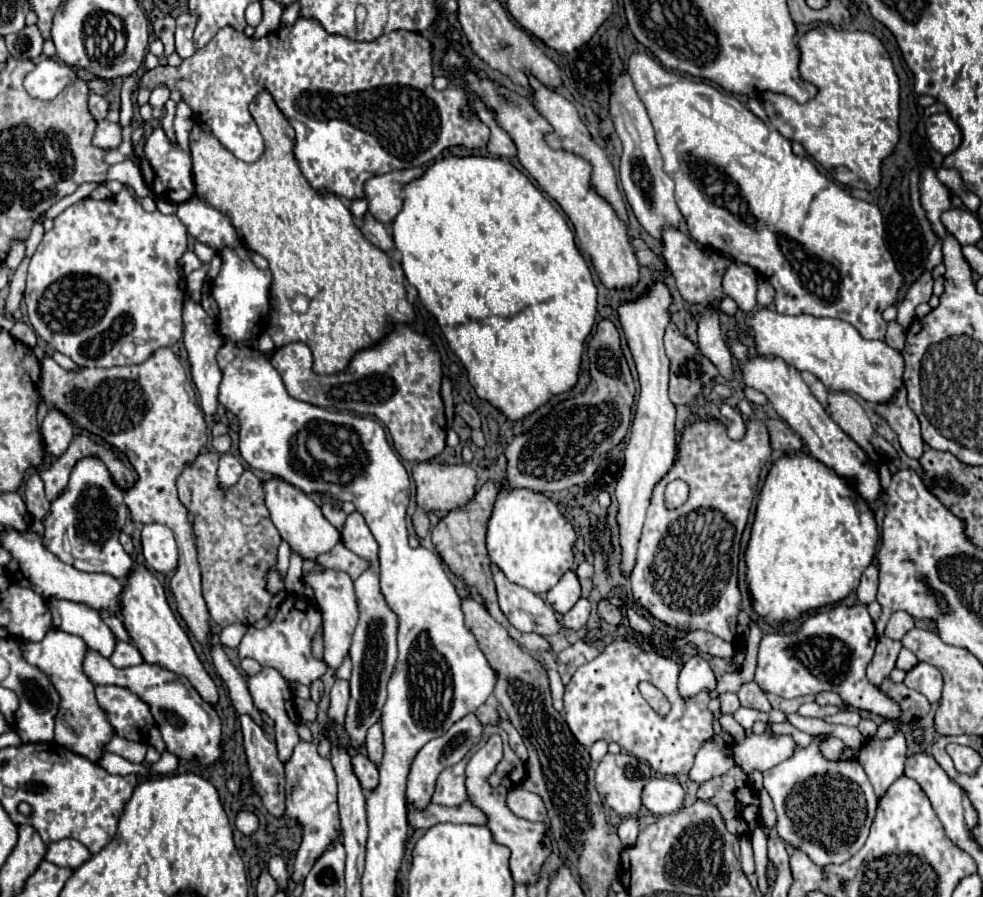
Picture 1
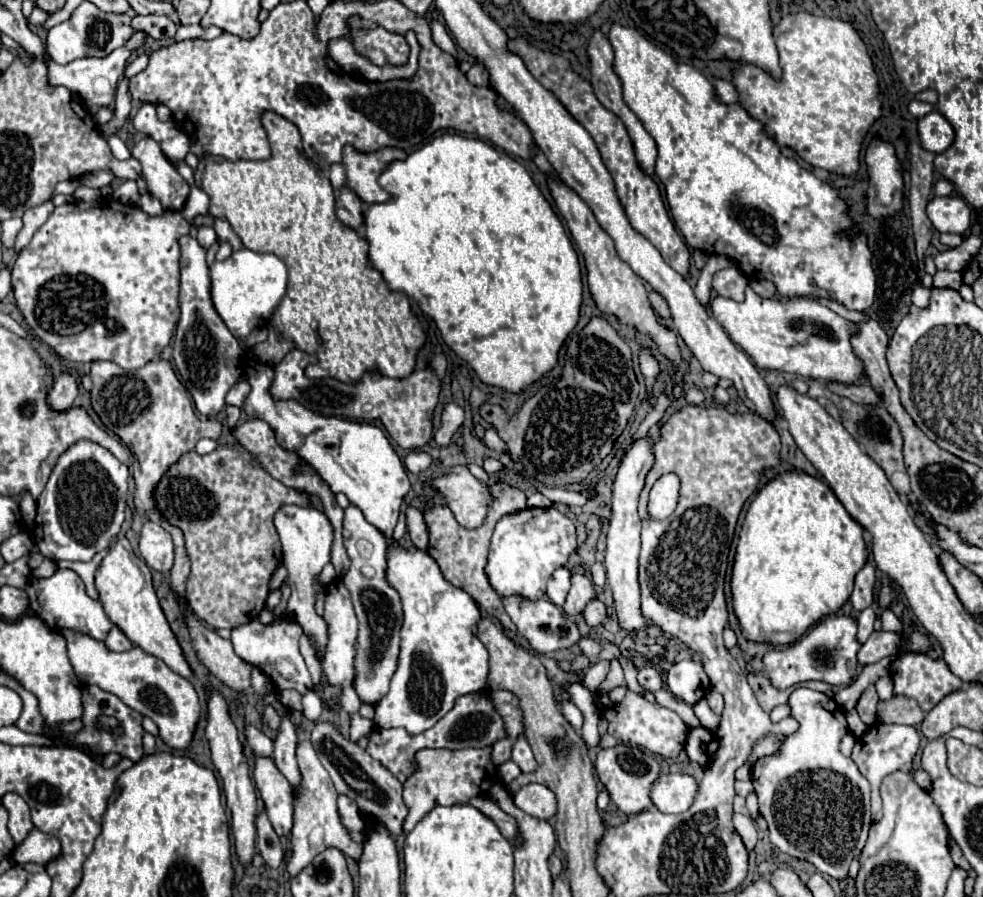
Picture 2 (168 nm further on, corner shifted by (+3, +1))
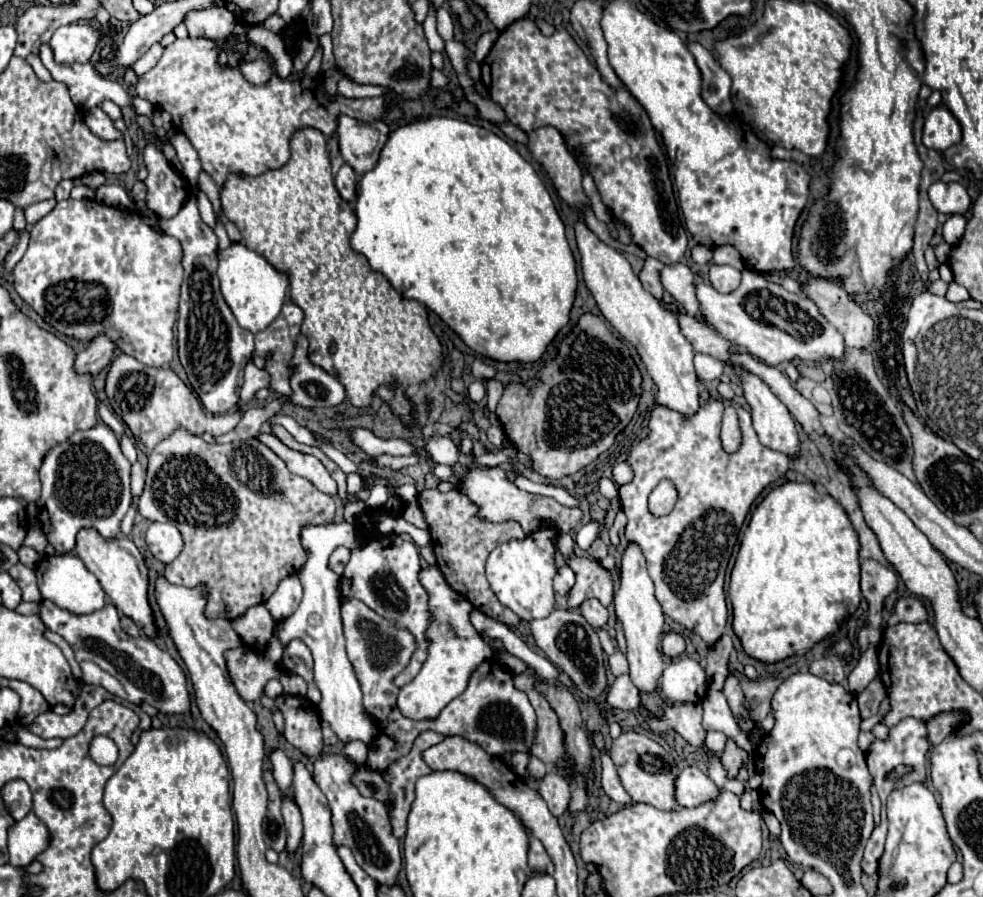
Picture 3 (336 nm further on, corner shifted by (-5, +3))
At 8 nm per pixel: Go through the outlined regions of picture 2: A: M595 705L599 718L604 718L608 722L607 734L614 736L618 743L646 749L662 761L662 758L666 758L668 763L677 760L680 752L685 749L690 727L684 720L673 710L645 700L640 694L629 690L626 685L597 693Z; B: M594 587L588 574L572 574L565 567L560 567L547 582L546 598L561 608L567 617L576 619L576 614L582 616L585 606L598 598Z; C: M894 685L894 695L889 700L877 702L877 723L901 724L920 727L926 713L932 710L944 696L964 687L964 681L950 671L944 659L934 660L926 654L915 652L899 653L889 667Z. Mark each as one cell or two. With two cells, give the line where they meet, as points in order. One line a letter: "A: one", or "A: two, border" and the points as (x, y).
A: one
B: two, border (572, 574), (570, 576), (570, 586), (561, 607)
C: two, border (894, 695), (903, 694), (912, 697), (925, 713)

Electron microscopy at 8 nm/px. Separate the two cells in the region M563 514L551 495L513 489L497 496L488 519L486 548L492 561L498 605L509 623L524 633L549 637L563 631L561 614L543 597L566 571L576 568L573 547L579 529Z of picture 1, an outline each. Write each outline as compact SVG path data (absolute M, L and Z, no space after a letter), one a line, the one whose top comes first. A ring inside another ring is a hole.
M528 489L499 494L486 533L486 548L492 564L503 571L509 582L537 595L546 595L566 571L576 568L573 547L579 529L563 514L562 507L551 495L532 493Z
M491 564L491 569L498 605L513 627L524 633L537 633L546 637L563 631L561 614L546 602L545 597L509 582L495 564Z

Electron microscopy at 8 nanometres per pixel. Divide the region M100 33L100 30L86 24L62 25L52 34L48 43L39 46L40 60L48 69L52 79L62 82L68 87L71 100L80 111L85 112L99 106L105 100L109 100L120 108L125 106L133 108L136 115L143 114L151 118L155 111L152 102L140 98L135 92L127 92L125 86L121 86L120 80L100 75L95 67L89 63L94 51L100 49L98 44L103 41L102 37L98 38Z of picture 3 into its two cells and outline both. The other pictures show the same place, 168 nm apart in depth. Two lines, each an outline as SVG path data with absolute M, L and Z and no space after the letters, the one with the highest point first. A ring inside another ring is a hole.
M72 23L56 29L49 42L54 60L60 64L86 64L103 38L98 38L100 30L90 25Z
M47 43L41 44L38 51L40 60L45 68L48 69L52 79L62 82L68 87L71 100L80 111L85 112L90 108L99 106L99 104L105 100L109 100L114 102L117 106L120 106L120 108L124 108L125 106L133 108L136 115L143 114L144 116L148 116L150 118L153 115L155 106L152 102L145 100L144 98L140 98L140 96L138 96L135 92L127 92L126 88L124 88L125 86L121 86L120 80L100 75L100 73L96 71L95 67L93 67L90 63L60 64L54 60L54 54L52 53L50 45Z

